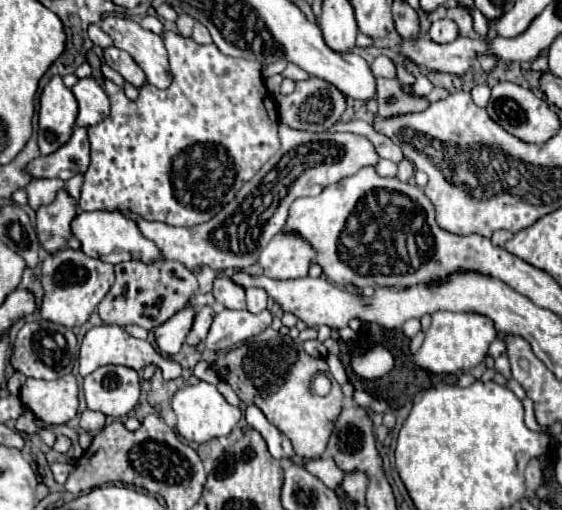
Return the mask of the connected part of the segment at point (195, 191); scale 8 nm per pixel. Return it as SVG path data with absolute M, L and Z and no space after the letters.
M163 32L163 42L165 42L165 48L169 52L169 66L171 66L171 76L173 76L173 82L167 90L159 90L151 84L143 84L139 88L139 96L135 100L129 100L125 96L125 92L121 90L121 86L113 84L107 78L101 80L101 86L111 100L111 114L103 122L89 128L91 164L85 172L85 182L83 182L83 188L81 188L79 206L81 206L81 210L109 210L109 212L111 210L129 210L129 212L135 212L137 216L141 216L143 220L163 222L163 224L169 224L169 226L197 226L197 224L203 224L203 222L211 220L217 212L221 212L221 208L235 198L235 192L247 180L251 180L261 170L261 166L277 152L277 148L281 146L279 134L277 134L279 116L277 116L277 110L275 110L273 96L267 92L267 88L263 84L261 62L225 56L217 50L215 44L197 44L195 40L183 38L177 32Z

